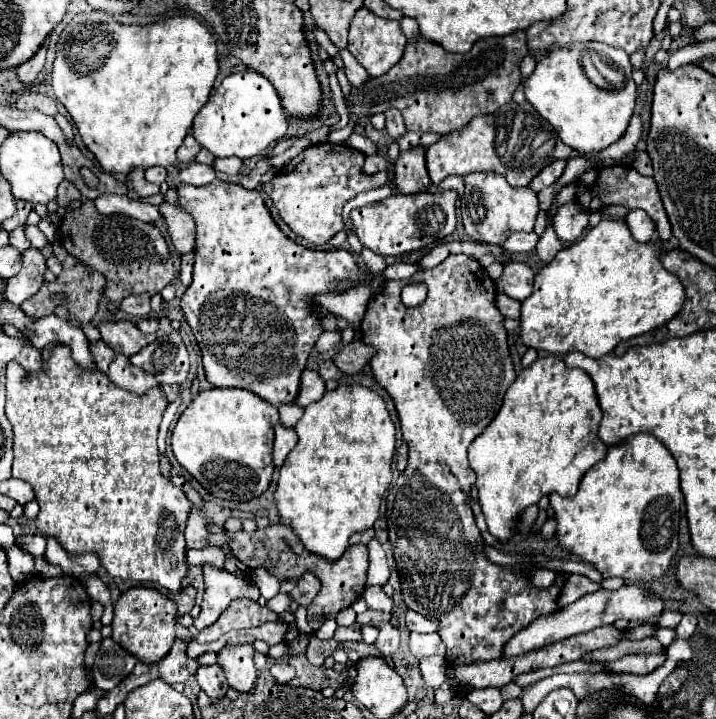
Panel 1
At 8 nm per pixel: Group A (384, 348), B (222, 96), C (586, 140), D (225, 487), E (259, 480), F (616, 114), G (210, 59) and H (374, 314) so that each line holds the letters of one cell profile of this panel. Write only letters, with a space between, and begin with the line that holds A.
A H
B
C F
D E
G

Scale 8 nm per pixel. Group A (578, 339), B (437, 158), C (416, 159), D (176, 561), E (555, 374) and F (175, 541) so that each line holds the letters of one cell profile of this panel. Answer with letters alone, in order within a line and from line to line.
A
B
C
D F
E

